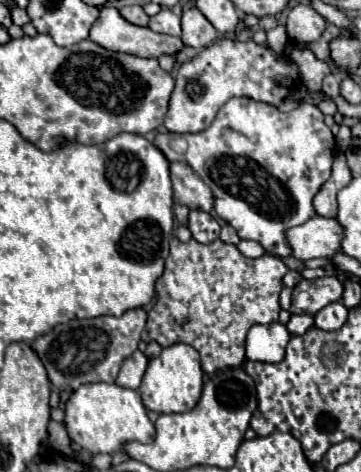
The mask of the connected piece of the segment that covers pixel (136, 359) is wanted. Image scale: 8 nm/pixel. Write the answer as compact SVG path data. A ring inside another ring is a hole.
M142 351L132 353L132 357L124 359L124 363L120 367L120 373L116 377L116 385L128 387L128 389L138 389L142 377L144 377L146 365L148 365L148 357Z

